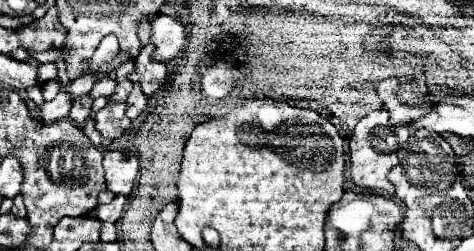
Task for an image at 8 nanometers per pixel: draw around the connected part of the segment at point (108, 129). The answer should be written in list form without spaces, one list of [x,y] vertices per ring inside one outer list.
[[[108,103],[104,109],[96,113],[96,129],[102,133],[102,137],[116,139],[130,127],[126,109],[126,103]]]

